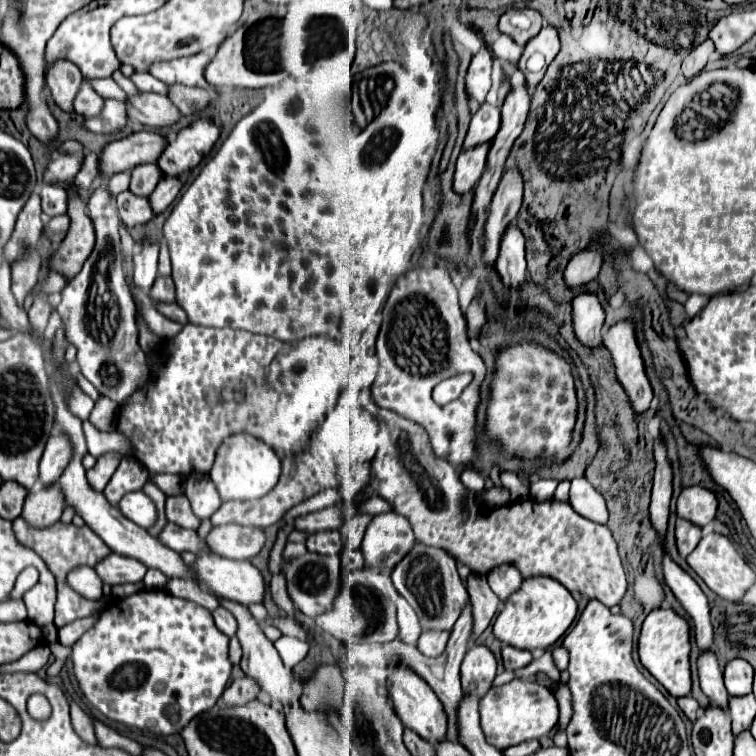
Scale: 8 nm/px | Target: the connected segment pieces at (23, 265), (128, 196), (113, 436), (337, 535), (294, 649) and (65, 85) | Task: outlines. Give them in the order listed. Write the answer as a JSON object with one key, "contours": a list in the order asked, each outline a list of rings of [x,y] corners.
{"contours":[[[[29,250],[29,254],[25,256],[25,260],[15,262],[13,266],[13,286],[11,292],[17,300],[17,306],[23,308],[23,300],[25,296],[35,288],[37,284],[37,274],[39,274],[39,252],[37,250]]],[[[125,190],[117,196],[117,206],[119,206],[119,216],[127,228],[133,228],[137,224],[145,224],[155,216],[149,198],[137,196],[131,190]]],[[[89,420],[83,422],[83,430],[85,430],[85,438],[87,438],[91,456],[99,458],[107,452],[119,452],[119,454],[123,452],[123,438],[119,436],[119,432],[115,432],[115,430],[101,432]]],[[[327,530],[327,532],[317,532],[307,538],[307,550],[317,552],[317,554],[341,554],[345,542],[341,532]]],[[[281,636],[277,642],[275,642],[275,648],[279,652],[279,656],[283,658],[283,664],[287,668],[293,668],[295,664],[299,664],[305,656],[307,656],[307,650],[309,650],[309,644],[307,642],[301,642],[297,638],[291,638],[291,636]]],[[[55,60],[55,64],[47,66],[45,82],[51,88],[53,100],[65,112],[73,110],[73,98],[81,86],[81,70],[69,60]]]]}

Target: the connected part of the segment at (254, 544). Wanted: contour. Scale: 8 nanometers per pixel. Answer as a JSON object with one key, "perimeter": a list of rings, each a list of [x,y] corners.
{"perimeter":[[[227,524],[225,528],[213,528],[207,536],[207,544],[211,550],[219,552],[219,556],[233,560],[251,560],[261,552],[265,544],[265,532],[263,528],[255,526]]]}

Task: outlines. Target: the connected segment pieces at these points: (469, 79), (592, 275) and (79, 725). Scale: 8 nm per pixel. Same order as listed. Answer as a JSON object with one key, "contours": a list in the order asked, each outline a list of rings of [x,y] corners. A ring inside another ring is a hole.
{"contours":[[[[481,48],[467,70],[465,76],[465,86],[467,86],[467,96],[469,100],[475,100],[477,104],[485,102],[485,96],[491,88],[491,52],[487,48]]],[[[589,248],[589,250],[575,254],[575,258],[567,264],[567,268],[563,272],[563,280],[565,280],[567,288],[581,288],[581,286],[593,282],[599,274],[601,260],[603,258],[597,248]]],[[[71,702],[71,722],[73,722],[73,728],[75,732],[87,742],[87,744],[93,744],[97,746],[97,738],[95,738],[95,732],[93,724],[91,724],[91,716],[87,716],[75,702]]]]}

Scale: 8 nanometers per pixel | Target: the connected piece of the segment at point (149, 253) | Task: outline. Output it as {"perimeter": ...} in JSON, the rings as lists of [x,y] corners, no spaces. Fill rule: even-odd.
{"perimeter":[[[145,246],[141,252],[133,254],[133,282],[143,290],[149,292],[157,278],[157,256],[159,256],[159,246]]]}

